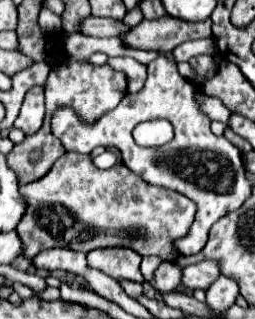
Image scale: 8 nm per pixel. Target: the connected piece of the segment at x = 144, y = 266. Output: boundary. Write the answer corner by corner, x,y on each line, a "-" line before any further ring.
149,255
149,257
143,257
143,261
141,261
141,273
143,273
143,277
147,279
147,281
151,281
151,277
153,277
153,271
157,269
157,265
161,263
163,259
159,259
159,257
153,257
153,255

